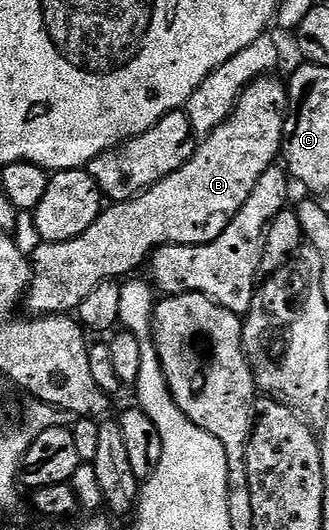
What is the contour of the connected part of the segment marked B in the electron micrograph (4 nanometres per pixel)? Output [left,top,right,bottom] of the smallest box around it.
[25,74,289,317]

